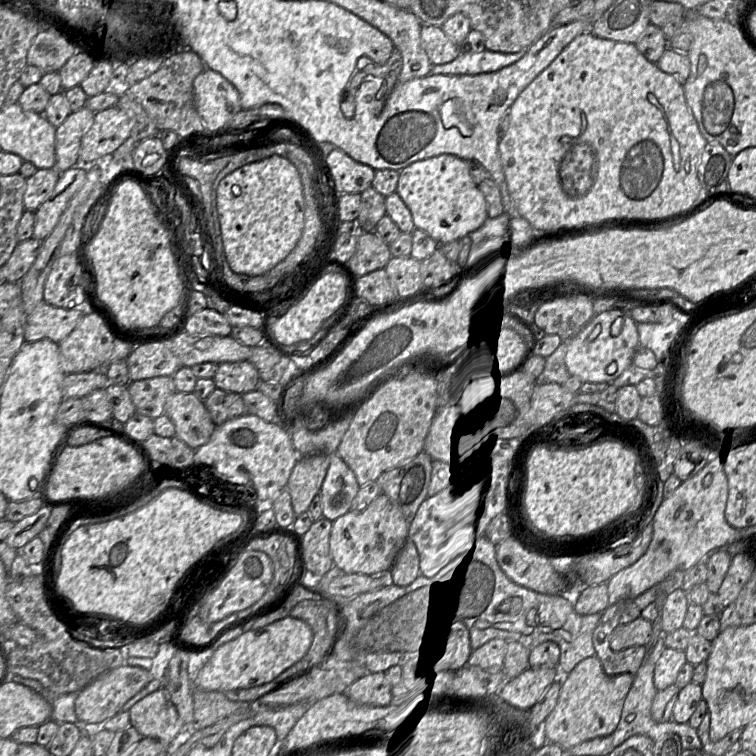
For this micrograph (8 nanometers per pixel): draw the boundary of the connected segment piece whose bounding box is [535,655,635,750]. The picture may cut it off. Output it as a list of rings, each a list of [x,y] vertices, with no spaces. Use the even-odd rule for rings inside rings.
[[[596,655],[579,662],[568,675],[562,676],[557,704],[544,721],[535,745],[549,742],[568,750],[585,741],[612,734],[619,724],[634,676],[630,673],[615,676],[606,674]]]

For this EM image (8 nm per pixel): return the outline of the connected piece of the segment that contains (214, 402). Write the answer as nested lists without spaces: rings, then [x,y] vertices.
[[[216,388],[203,402],[216,426],[249,414],[239,393]]]

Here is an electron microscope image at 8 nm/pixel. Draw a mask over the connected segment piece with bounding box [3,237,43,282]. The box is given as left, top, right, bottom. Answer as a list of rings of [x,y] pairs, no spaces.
[[[35,238],[18,242],[11,257],[3,265],[7,282],[20,282],[36,260],[43,241]]]

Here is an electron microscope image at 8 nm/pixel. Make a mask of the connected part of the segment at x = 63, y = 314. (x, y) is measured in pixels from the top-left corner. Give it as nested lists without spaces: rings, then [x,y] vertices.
[[[40,302],[26,317],[24,339],[35,342],[50,339],[59,344],[78,325],[85,315],[85,308],[60,308]]]

